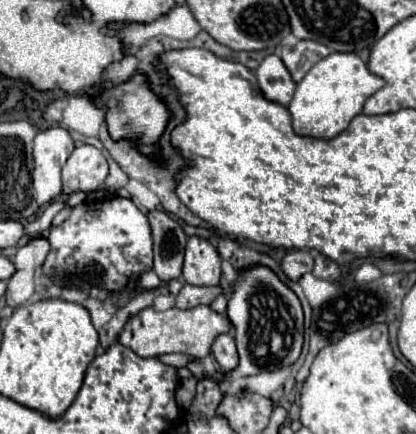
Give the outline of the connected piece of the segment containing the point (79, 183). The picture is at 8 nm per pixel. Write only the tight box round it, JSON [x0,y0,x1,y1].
[63,144,109,192]

